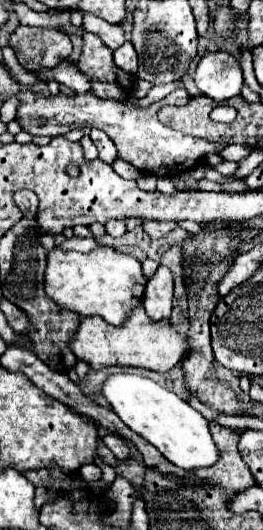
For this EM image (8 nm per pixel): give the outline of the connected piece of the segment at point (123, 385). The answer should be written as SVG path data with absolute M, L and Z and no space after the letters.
M132 373L108 375L100 389L112 411L134 433L152 443L176 467L192 471L196 467L210 467L214 465L214 461L218 461L218 449L210 437L208 421L176 393L168 391L166 387L158 385L152 379Z

